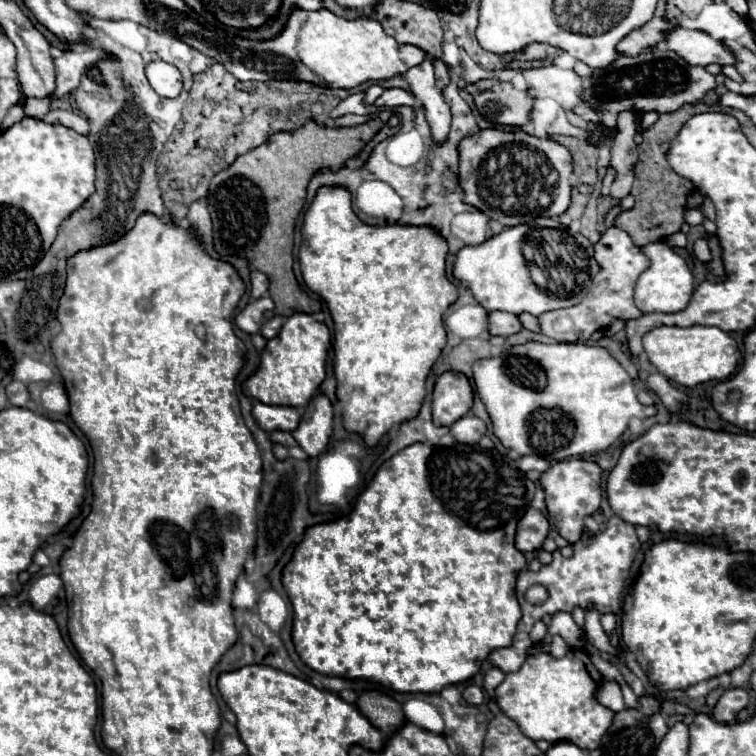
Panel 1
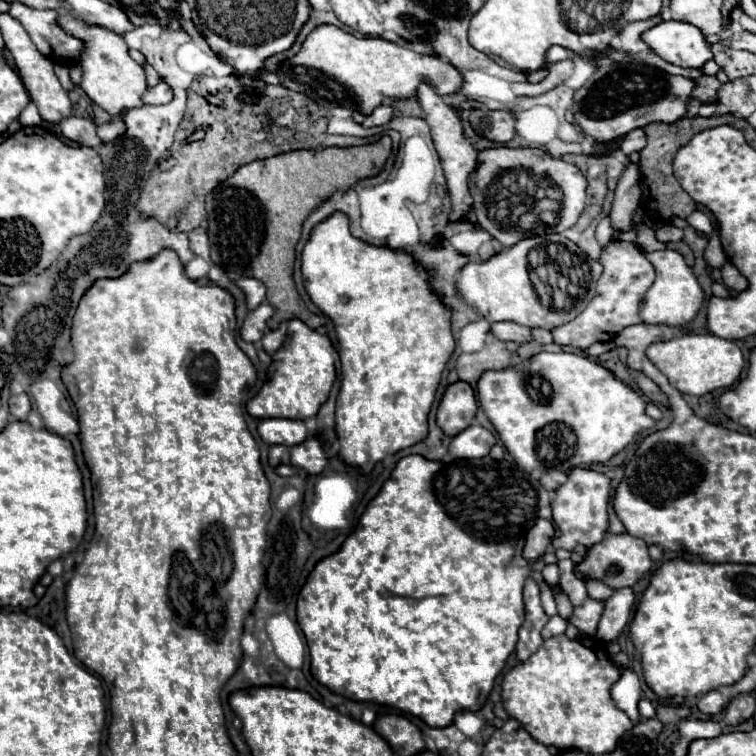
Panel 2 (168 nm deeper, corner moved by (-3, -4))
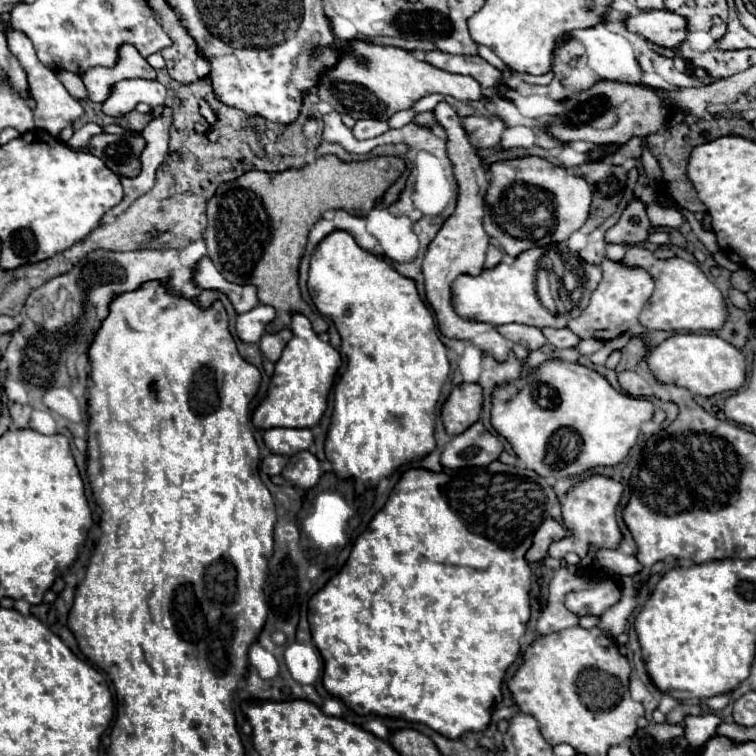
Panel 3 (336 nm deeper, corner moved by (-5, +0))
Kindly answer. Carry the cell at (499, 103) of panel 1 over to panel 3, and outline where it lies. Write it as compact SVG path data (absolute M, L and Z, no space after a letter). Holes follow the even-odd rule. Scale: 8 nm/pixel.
M465 116L463 126L479 150L495 148L501 142L501 134L505 130L505 122L497 116Z

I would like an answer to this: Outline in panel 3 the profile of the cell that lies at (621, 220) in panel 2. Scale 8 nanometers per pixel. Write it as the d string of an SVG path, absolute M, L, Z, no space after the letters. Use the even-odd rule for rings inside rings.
M633 196L627 208L623 210L621 218L617 220L617 224L605 232L605 240L615 244L645 242L649 236L649 228L651 228L651 222L647 218L645 204Z

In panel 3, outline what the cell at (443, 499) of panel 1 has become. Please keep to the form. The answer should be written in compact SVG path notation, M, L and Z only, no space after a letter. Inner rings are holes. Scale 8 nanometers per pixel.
M499 460L481 466L465 468L457 472L431 472L425 468L409 468L401 474L385 506L369 522L371 532L363 532L351 550L351 556L343 568L309 600L309 622L313 628L313 642L323 658L323 686L325 690L341 698L353 712L397 716L411 722L423 722L447 738L461 738L465 732L481 732L491 722L491 706L501 696L501 682L505 670L515 662L519 654L519 638L525 634L531 618L529 590L531 568L525 560L525 552L531 546L531 538L539 528L539 522L549 516L557 496L543 478L525 466L507 466Z

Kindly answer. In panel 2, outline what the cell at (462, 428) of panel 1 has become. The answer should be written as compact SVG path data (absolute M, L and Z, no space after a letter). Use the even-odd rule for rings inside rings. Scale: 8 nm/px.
M471 424L467 430L459 432L449 444L451 458L483 458L495 444L495 436L479 424Z

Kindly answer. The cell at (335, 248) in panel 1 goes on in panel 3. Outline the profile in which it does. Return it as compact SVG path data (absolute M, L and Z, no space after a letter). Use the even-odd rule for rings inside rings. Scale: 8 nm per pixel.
M333 230L331 234L327 234L319 244L317 248L313 250L311 254L311 266L309 266L309 280L307 280L307 288L309 288L309 294L313 298L313 304L317 306L317 310L331 318L333 324L337 326L337 332L341 336L341 352L349 358L347 360L347 370L345 374L341 376L339 384L335 386L335 410L333 410L333 418L331 418L331 428L329 428L329 434L327 434L327 440L325 440L325 454L327 458L331 460L333 464L333 470L337 472L339 478L353 478L355 480L355 486L357 486L357 492L363 492L367 488L373 488L377 486L377 482L385 476L389 476L395 468L399 468L401 464L405 462L411 462L411 460L419 460L423 458L425 454L429 454L433 448L435 448L435 438L433 438L433 428L435 428L435 404L439 400L439 394L441 394L441 388L443 384L447 382L447 376L449 376L449 362L447 362L447 348L445 344L439 340L437 336L437 330L435 330L435 322L433 322L433 316L431 312L427 310L427 306L423 304L423 300L419 298L419 292L417 292L417 286L415 286L415 280L407 278L407 276L401 276L383 256L375 256L367 250L363 250L349 232L345 230Z

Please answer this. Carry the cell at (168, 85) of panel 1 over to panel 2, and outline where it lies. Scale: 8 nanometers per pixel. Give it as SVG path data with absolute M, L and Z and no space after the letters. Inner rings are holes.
M161 82L161 84L153 86L153 88L147 88L145 94L143 94L143 102L145 104L153 104L153 106L167 104L171 100L173 100L173 92L171 92L171 88L165 82Z

